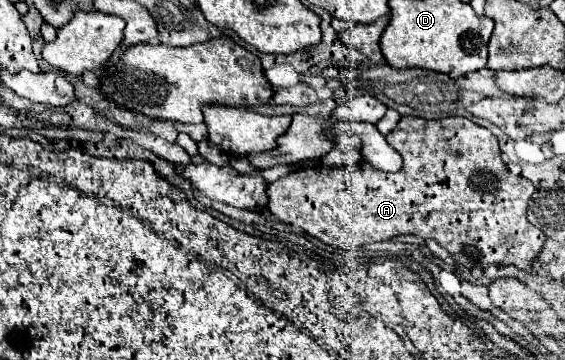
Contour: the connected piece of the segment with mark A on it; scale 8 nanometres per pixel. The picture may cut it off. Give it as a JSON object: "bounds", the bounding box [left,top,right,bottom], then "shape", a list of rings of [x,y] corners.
{"bounds":[269,116,545,270],"shape":[[[403,116],[397,128],[387,134],[387,142],[403,158],[399,172],[389,174],[363,160],[341,168],[301,168],[269,184],[269,212],[277,220],[299,226],[309,236],[341,250],[391,240],[399,234],[417,234],[435,238],[465,268],[487,268],[489,264],[513,264],[521,270],[531,268],[539,248],[545,244],[545,234],[527,222],[527,202],[535,188],[523,176],[513,176],[507,170],[501,162],[497,138],[487,128],[461,116],[441,120]]]}

